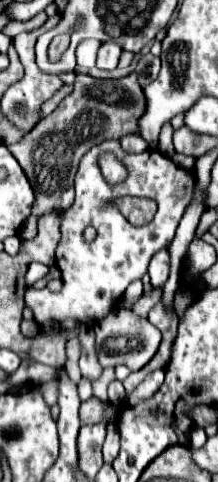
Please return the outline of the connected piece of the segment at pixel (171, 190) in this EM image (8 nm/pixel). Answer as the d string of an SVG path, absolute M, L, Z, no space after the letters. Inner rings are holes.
M105 140L93 146L79 164L77 176L74 180L74 189L77 192L75 204L63 212L61 220L61 240L57 244L57 268L63 276L61 292L51 292L49 288L25 292L25 304L33 308L35 322L39 326L49 324L53 320L63 322L67 318L93 326L103 320L119 302L125 288L147 274L147 264L151 256L167 248L175 236L179 220L189 206L193 192L195 192L195 178L189 170L177 168L177 164L163 156L157 150L145 150L143 154L125 152L119 140ZM101 150L111 150L125 162L129 168L129 178L123 184L107 186L103 176L99 174L97 154ZM117 196L141 196L151 198L157 202L155 218L145 226L131 226L127 218L117 210L111 208L109 202ZM93 226L97 230L97 238L93 242L83 240L83 230Z

